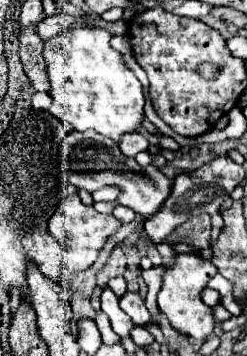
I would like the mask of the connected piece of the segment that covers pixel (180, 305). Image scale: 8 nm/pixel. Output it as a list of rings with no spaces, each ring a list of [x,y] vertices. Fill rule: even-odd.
[[[156,244],[156,250],[160,252],[162,262],[170,264],[168,270],[164,272],[162,290],[158,292],[160,312],[164,312],[164,316],[168,318],[170,326],[176,332],[180,332],[188,338],[194,338],[194,340],[206,340],[214,330],[214,316],[212,316],[210,306],[221,303],[218,292],[206,287],[206,284],[218,272],[218,268],[210,260],[204,260],[198,254],[176,254],[170,244]],[[202,288],[205,289],[202,291]]]

